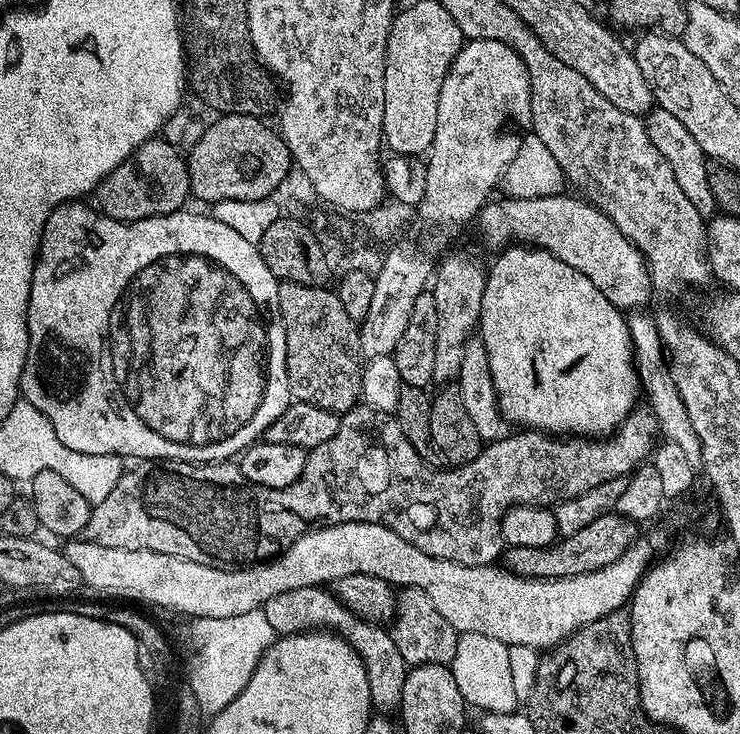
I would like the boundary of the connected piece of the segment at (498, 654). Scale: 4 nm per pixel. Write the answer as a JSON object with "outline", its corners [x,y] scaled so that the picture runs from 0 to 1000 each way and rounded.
{"outline":[[[624,861],[619,865],[619,886],[608,906],[614,929],[624,940],[624,951],[634,966],[649,965],[650,971],[689,973],[699,969],[693,920],[689,918],[688,879],[673,875],[673,869],[657,869],[657,864]]]}

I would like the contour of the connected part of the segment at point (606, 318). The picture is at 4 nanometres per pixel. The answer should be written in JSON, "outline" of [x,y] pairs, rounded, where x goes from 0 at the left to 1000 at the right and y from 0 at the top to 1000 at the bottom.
{"outline":[[[688,335],[674,345],[676,349],[659,365],[657,395],[651,401],[651,428],[646,460],[657,471],[657,482],[662,488],[662,510],[668,515],[668,531],[673,542],[676,563],[681,565],[688,579],[703,578],[704,584],[755,591],[762,597],[815,597],[832,587],[846,568],[861,554],[866,544],[868,530],[865,511],[859,507],[859,492],[854,489],[854,467],[849,437],[839,421],[832,420],[822,410],[819,401],[792,379],[792,373],[781,373],[776,362],[765,362],[749,346],[734,343],[730,338],[718,335]]]}

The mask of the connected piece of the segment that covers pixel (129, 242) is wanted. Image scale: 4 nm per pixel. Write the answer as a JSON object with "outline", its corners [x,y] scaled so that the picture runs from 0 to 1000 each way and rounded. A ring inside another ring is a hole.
{"outline":[[[93,275],[74,283],[68,292],[68,297],[59,309],[59,317],[54,326],[54,345],[49,347],[49,361],[43,365],[43,383],[41,384],[41,406],[38,407],[38,486],[32,495],[32,503],[27,511],[27,537],[31,544],[41,548],[41,553],[51,553],[62,569],[73,580],[73,591],[78,591],[84,608],[95,608],[112,619],[143,619],[157,620],[164,624],[173,621],[185,621],[182,625],[189,629],[201,627],[250,627],[258,632],[284,632],[288,629],[308,629],[315,624],[323,623],[331,610],[339,605],[347,604],[355,595],[357,587],[374,569],[380,568],[381,559],[386,559],[389,552],[396,549],[397,541],[392,531],[389,519],[389,505],[386,504],[386,450],[381,436],[381,428],[377,426],[376,398],[380,383],[365,371],[359,357],[351,349],[351,341],[347,334],[332,330],[327,319],[320,319],[311,313],[311,308],[300,308],[285,292],[276,294],[270,289],[254,289],[245,286],[231,289],[223,294],[209,294],[196,300],[182,300],[180,305],[169,305],[165,300],[155,300],[142,294],[139,289],[128,282],[118,283],[114,275]]]}

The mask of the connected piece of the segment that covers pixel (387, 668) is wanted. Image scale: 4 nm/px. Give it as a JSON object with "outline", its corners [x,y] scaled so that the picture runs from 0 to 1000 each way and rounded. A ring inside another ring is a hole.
{"outline":[[[408,798],[408,804],[386,804],[386,809],[374,809],[373,813],[359,819],[354,832],[359,837],[359,847],[365,847],[365,853],[378,866],[432,857],[465,868],[495,907],[495,921],[500,924],[504,966],[519,973],[528,971],[528,965],[530,969],[539,966],[543,935],[549,929],[554,906],[543,896],[543,891],[538,891],[538,880],[532,880],[532,869],[523,854],[484,842],[454,815],[453,805],[438,798],[431,801]]]}

